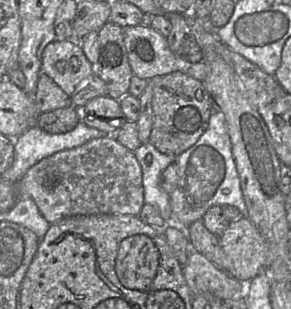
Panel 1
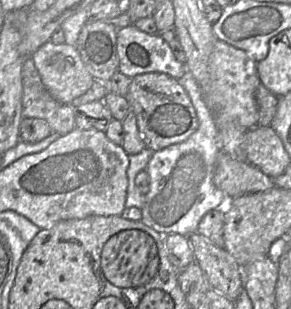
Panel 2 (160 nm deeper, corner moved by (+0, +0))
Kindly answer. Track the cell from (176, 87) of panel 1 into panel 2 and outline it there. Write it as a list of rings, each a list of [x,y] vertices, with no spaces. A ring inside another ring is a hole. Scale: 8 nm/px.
[[[145,73],[133,77],[125,98],[130,111],[136,116],[146,148],[154,152],[185,142],[198,129],[196,110],[181,81],[165,73]]]

